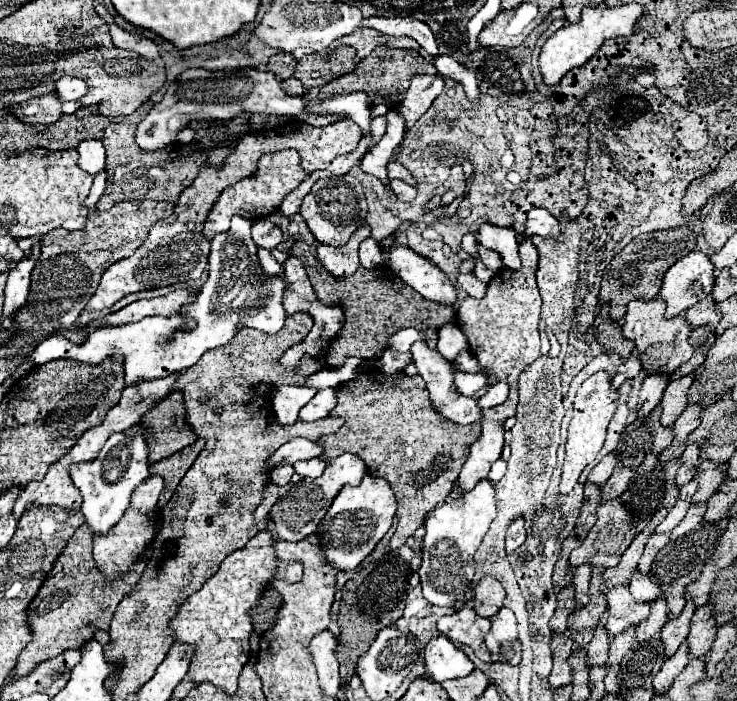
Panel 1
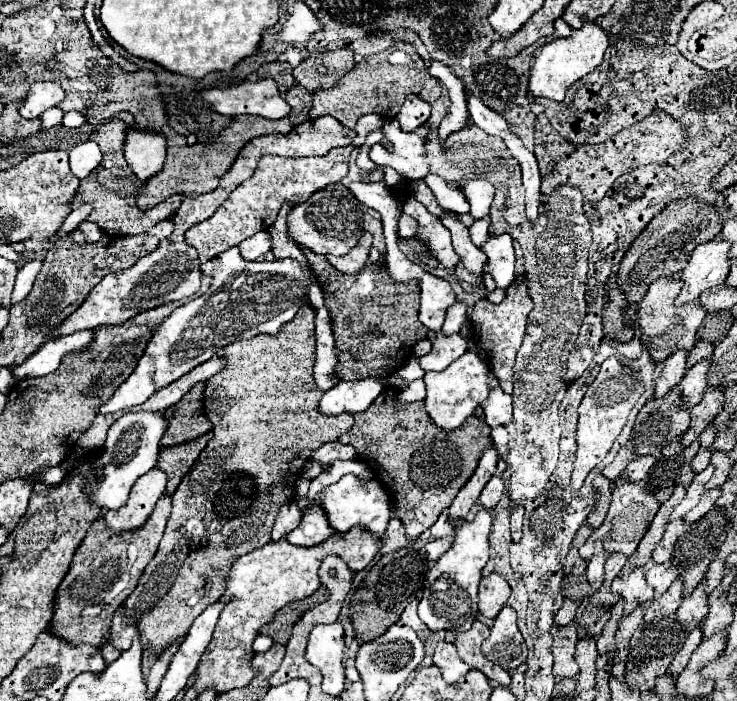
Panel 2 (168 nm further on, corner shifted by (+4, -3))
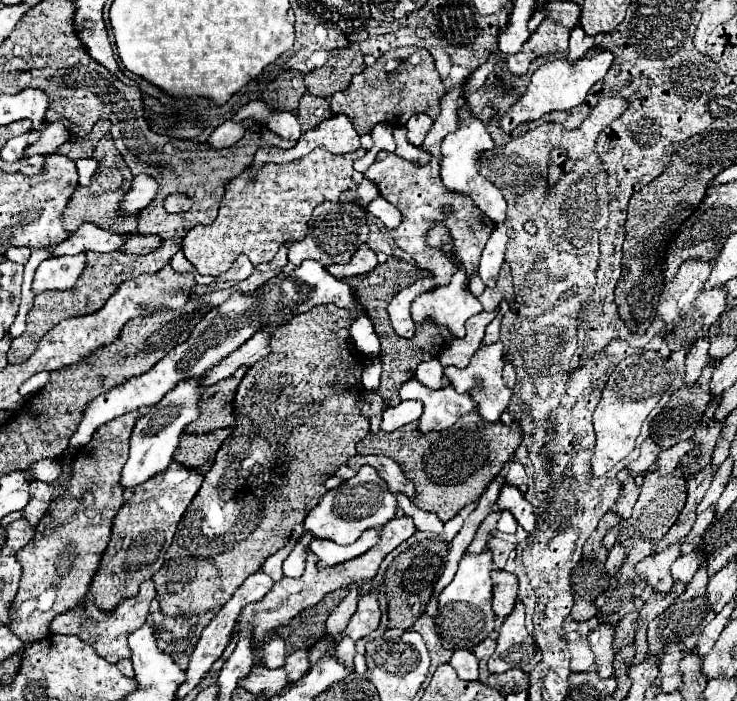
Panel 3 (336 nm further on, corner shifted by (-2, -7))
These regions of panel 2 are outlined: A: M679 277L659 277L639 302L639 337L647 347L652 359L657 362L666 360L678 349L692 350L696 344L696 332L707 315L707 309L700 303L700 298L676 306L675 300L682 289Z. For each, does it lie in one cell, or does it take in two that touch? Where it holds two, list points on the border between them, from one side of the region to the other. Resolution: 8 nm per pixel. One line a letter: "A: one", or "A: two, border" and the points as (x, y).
A: one

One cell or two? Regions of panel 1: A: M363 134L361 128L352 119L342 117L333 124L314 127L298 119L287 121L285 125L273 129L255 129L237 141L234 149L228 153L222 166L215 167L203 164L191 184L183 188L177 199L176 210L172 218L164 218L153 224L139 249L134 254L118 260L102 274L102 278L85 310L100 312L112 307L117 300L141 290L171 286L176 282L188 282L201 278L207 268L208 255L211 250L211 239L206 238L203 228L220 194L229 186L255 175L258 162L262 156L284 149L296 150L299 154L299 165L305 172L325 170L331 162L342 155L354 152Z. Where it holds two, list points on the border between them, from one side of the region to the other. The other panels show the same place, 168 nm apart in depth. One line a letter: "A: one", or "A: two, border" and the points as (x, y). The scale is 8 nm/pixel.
A: one

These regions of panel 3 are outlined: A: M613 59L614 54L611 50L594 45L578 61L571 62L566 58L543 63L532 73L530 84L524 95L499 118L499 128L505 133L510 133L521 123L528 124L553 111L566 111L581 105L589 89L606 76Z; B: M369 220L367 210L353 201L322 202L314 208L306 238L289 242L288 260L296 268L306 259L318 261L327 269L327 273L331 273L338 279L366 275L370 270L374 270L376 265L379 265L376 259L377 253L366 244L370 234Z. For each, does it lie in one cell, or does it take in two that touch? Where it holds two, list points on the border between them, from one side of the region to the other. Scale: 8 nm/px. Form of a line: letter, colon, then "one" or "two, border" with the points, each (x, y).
A: one
B: two, border (365, 244), (362, 244), (353, 253), (348, 262), (330, 264), (325, 268)

